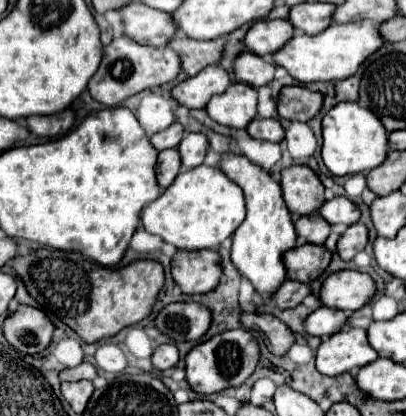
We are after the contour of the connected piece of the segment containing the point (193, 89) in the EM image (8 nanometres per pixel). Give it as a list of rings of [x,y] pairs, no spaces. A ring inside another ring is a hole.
[[[207,66],[197,76],[183,80],[173,88],[173,98],[187,108],[205,108],[213,94],[221,94],[231,84],[223,66]]]

